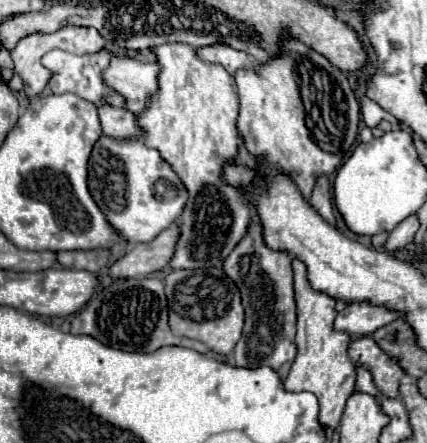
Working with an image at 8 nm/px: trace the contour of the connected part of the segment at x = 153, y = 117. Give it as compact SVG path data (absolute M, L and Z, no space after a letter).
M162 44L154 50L162 66L158 76L160 90L152 98L150 108L138 116L138 124L144 130L142 142L160 152L188 190L184 212L178 216L180 234L170 266L172 270L220 266L246 234L252 212L240 200L240 188L224 184L220 176L220 168L228 160L236 160L238 154L236 112L240 104L232 76L220 64L198 60L188 44Z

